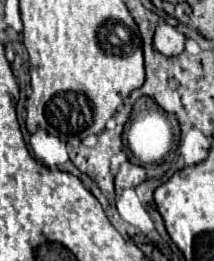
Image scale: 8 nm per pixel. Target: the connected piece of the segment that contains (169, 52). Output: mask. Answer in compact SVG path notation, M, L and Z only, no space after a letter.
M159 24L155 30L155 38L153 38L155 48L163 54L163 56L179 56L183 52L183 44L185 44L185 36L181 32L177 32L173 26L169 24Z

